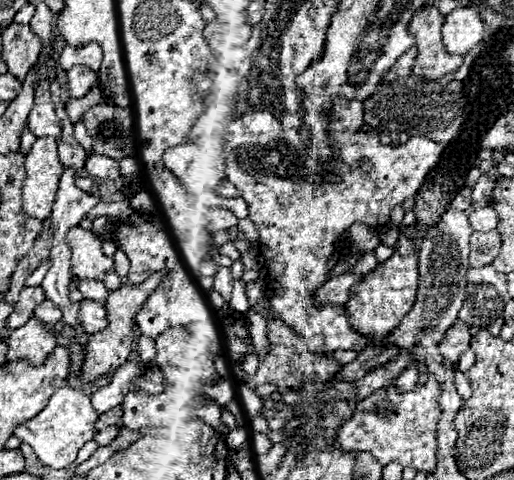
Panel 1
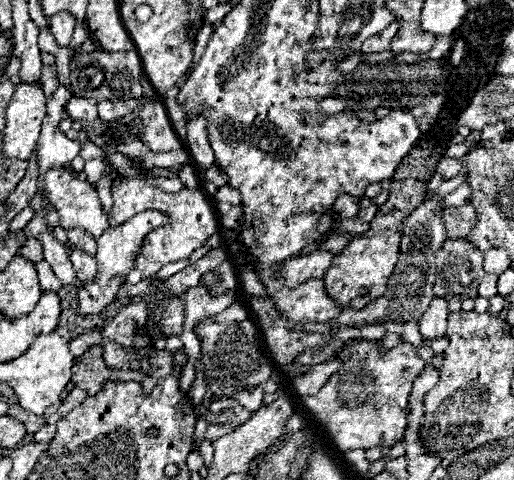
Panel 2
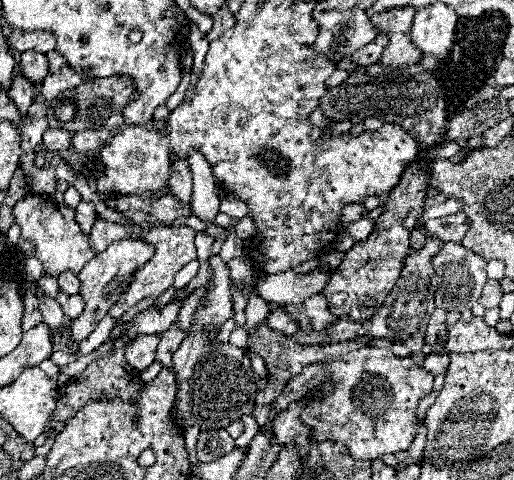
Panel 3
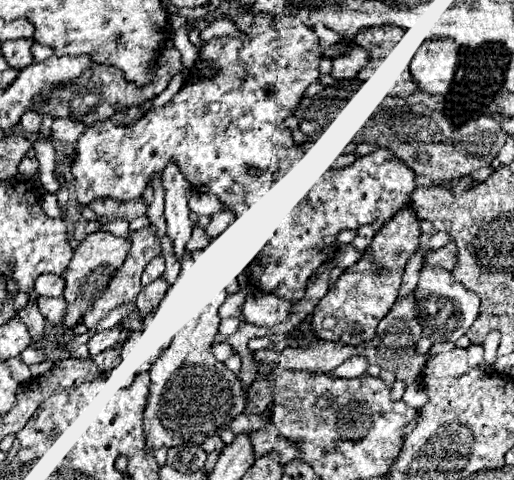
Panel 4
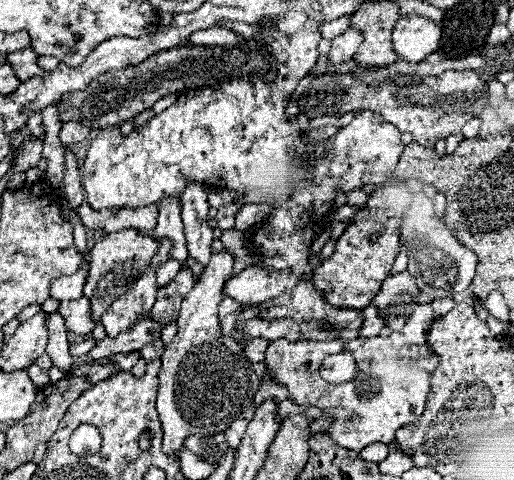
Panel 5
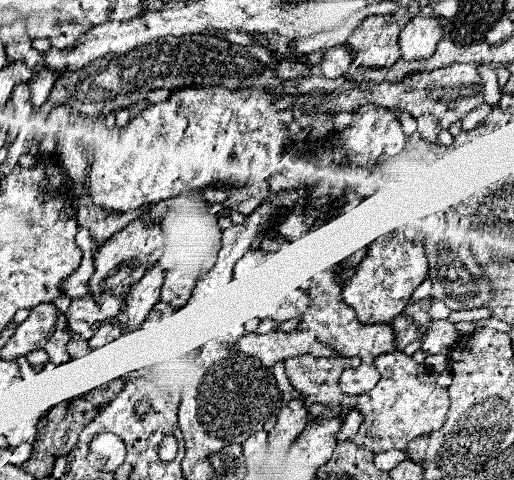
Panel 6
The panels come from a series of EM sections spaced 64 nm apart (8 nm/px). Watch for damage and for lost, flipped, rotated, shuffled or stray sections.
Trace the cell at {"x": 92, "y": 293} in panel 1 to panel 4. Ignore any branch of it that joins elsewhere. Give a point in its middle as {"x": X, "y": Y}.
{"x": 47, "y": 285}

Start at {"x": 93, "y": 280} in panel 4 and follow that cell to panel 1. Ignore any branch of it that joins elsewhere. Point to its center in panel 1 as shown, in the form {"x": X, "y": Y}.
{"x": 107, "y": 351}

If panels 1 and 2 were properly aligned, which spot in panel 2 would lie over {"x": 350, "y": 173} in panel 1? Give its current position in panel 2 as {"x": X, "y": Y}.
{"x": 332, "y": 146}

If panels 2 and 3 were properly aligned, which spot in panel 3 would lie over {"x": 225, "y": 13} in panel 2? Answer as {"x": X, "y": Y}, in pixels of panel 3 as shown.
{"x": 215, "y": 33}

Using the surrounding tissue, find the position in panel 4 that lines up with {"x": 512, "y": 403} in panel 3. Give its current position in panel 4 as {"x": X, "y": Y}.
{"x": 489, "y": 434}

